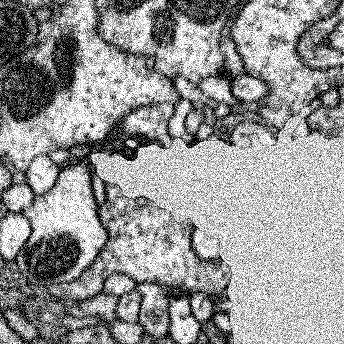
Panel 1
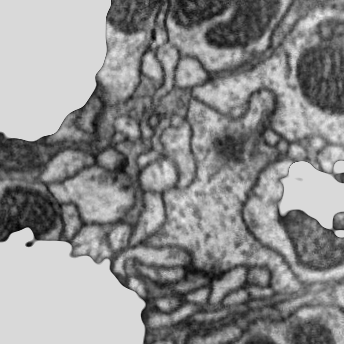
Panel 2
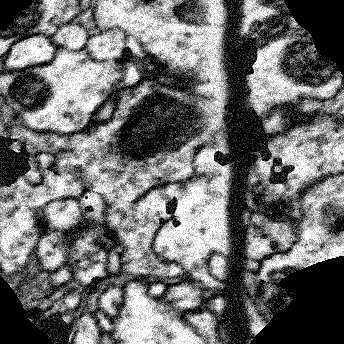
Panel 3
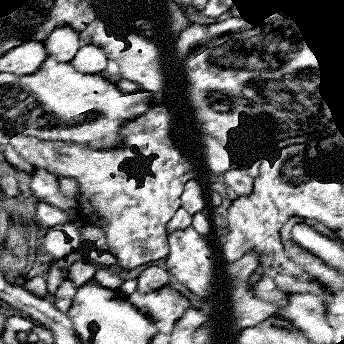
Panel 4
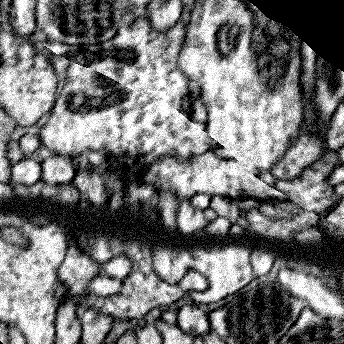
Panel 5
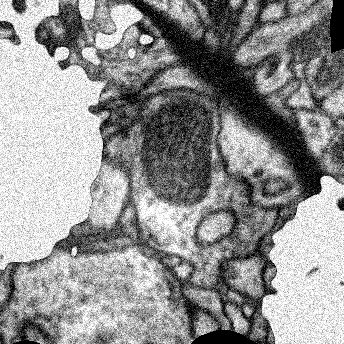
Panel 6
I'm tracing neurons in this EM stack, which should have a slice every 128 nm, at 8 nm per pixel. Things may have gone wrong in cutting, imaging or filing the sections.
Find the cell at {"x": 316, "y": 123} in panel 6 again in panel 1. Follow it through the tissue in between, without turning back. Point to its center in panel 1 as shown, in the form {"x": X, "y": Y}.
{"x": 267, "y": 30}

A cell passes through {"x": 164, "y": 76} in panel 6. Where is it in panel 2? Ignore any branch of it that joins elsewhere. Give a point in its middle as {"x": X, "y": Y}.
{"x": 162, "y": 173}

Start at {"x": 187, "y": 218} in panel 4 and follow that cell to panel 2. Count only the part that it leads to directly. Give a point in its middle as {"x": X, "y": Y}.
{"x": 150, "y": 219}

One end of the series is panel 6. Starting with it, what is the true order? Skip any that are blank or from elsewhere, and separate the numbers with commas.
6, 5, 3, 1, 4, 2

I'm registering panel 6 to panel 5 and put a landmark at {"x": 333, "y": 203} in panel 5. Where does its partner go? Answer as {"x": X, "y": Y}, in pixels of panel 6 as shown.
{"x": 260, "y": 46}

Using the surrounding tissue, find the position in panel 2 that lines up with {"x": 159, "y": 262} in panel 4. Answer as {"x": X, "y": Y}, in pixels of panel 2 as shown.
{"x": 127, "y": 232}

